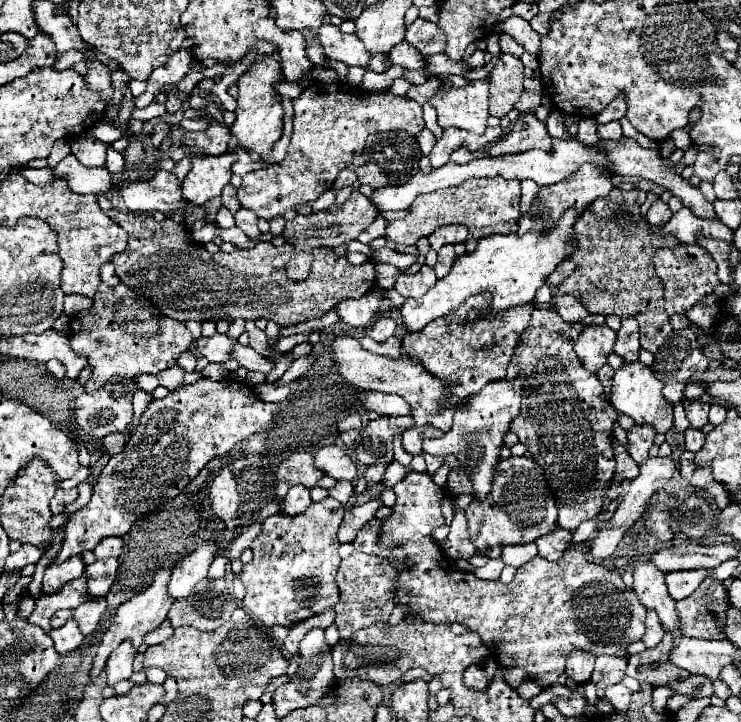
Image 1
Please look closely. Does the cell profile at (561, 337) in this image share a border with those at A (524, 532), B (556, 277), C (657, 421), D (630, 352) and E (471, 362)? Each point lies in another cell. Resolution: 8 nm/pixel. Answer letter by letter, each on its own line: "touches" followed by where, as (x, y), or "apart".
A: touches (548, 486)
B: apart
C: touches (611, 405)
D: apart
E: touches (518, 343)

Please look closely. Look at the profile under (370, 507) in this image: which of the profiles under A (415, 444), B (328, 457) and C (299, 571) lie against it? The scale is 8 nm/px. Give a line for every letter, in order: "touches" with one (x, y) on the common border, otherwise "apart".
A: apart
B: apart
C: touches (339, 526)

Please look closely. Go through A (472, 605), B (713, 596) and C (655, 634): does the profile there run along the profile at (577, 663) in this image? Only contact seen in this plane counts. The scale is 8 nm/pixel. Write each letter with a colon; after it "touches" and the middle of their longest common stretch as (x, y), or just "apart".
A: touches (574, 651)
B: apart
C: apart

